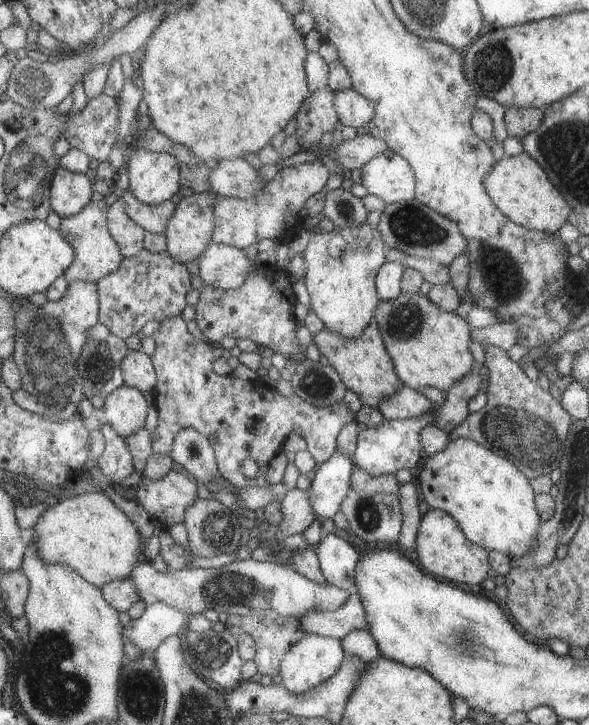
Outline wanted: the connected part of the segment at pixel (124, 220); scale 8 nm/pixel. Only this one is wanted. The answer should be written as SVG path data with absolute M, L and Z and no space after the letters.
M118 198L110 208L108 224L116 244L122 249L124 257L138 256L146 248L146 230L128 216L127 204L122 198Z

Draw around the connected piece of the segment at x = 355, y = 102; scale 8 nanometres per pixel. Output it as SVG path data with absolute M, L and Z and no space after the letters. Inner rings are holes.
M353 87L333 92L339 122L345 127L360 128L375 118L375 105Z

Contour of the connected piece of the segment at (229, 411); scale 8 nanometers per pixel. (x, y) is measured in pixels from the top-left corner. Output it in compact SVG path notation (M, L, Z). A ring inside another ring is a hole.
M182 315L167 317L160 323L158 333L153 336L155 339L155 350L151 355L155 364L155 371L158 373L158 386L154 388L154 406L158 411L158 424L154 432L151 433L154 439L154 454L166 456L170 454L169 447L176 434L183 428L192 427L196 431L204 434L208 444L214 448L215 458L221 475L233 484L237 489L244 486L258 486L266 488L270 486L266 476L268 476L268 462L282 450L286 434L297 426L307 444L307 450L312 454L316 463L326 462L337 449L337 436L340 430L356 421L356 411L349 410L348 404L342 402L331 402L329 405L320 406L316 400L302 398L298 394L291 397L282 396L278 391L272 392L269 386L256 386L252 382L244 382L243 379L234 380L230 375L218 375L212 370L214 360L212 350L214 345L207 340L194 337L186 328L186 323ZM252 458L258 464L258 474L255 478L249 478L243 473L243 462Z

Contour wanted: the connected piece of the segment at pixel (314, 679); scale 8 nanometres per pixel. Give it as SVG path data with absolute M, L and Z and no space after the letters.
M314 633L306 634L303 639L298 640L284 656L280 676L281 685L292 692L294 696L300 696L311 688L318 687L336 674L343 664L344 652L341 640L334 637L322 636Z

